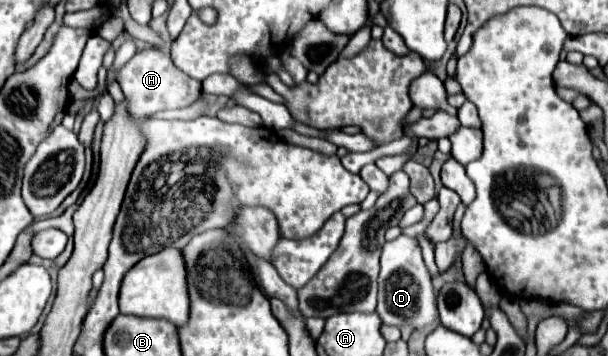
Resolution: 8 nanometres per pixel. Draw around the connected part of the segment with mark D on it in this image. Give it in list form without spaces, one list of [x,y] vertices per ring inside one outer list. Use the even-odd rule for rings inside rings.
[[[401,234],[399,238],[383,246],[381,274],[379,274],[379,304],[375,312],[379,314],[379,318],[383,318],[383,324],[387,326],[401,328],[407,324],[413,330],[425,328],[439,318],[431,276],[427,274],[427,266],[423,262],[423,256],[415,238]]]

